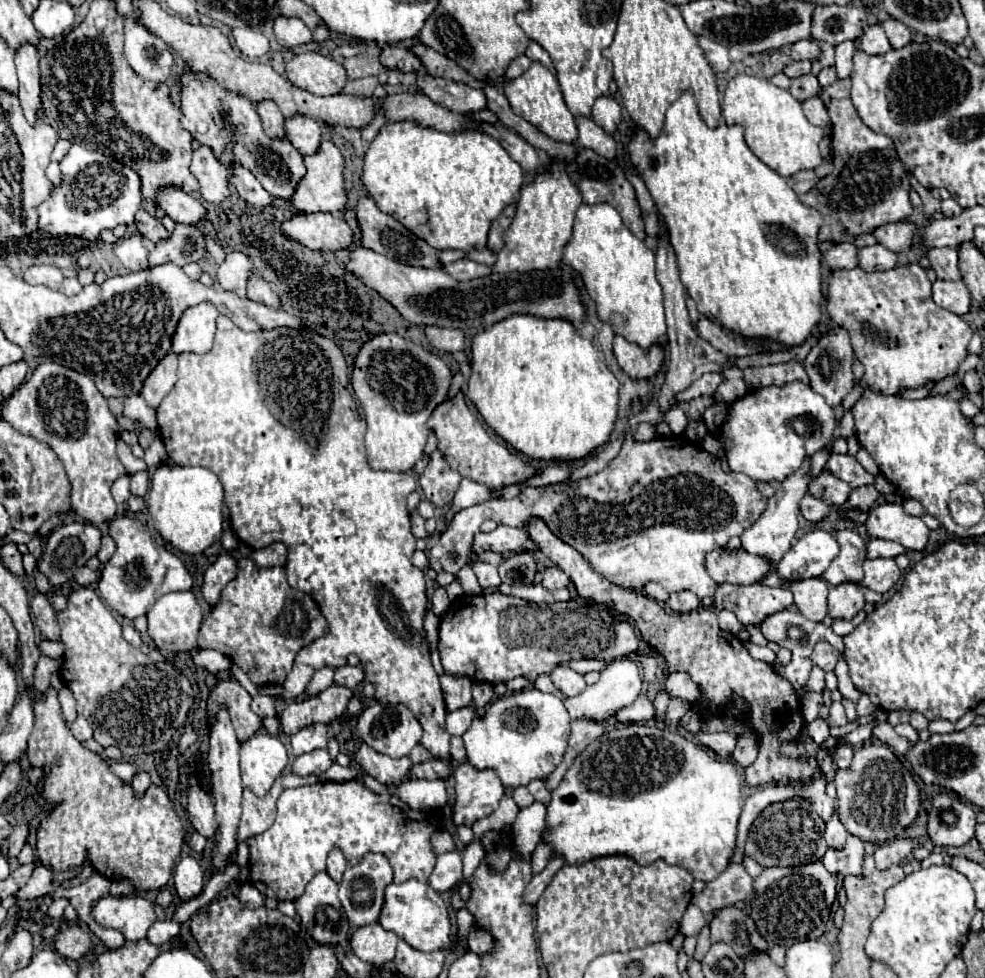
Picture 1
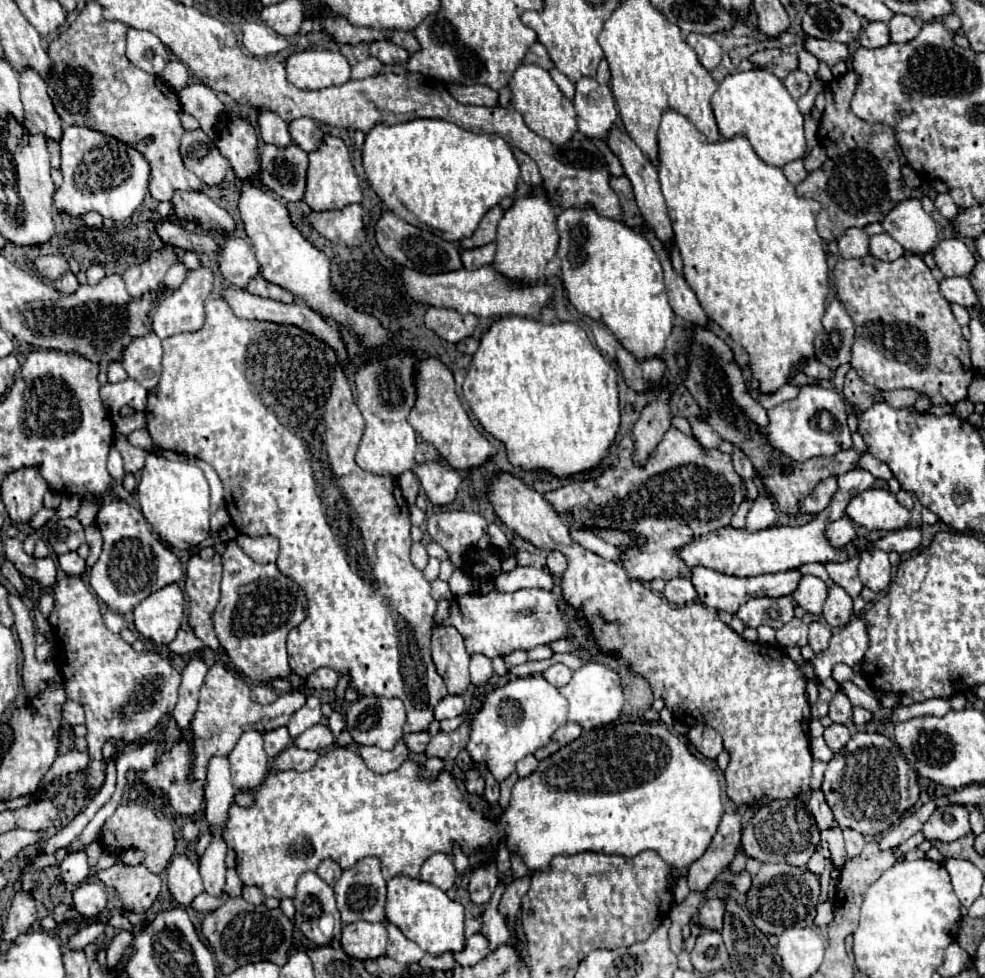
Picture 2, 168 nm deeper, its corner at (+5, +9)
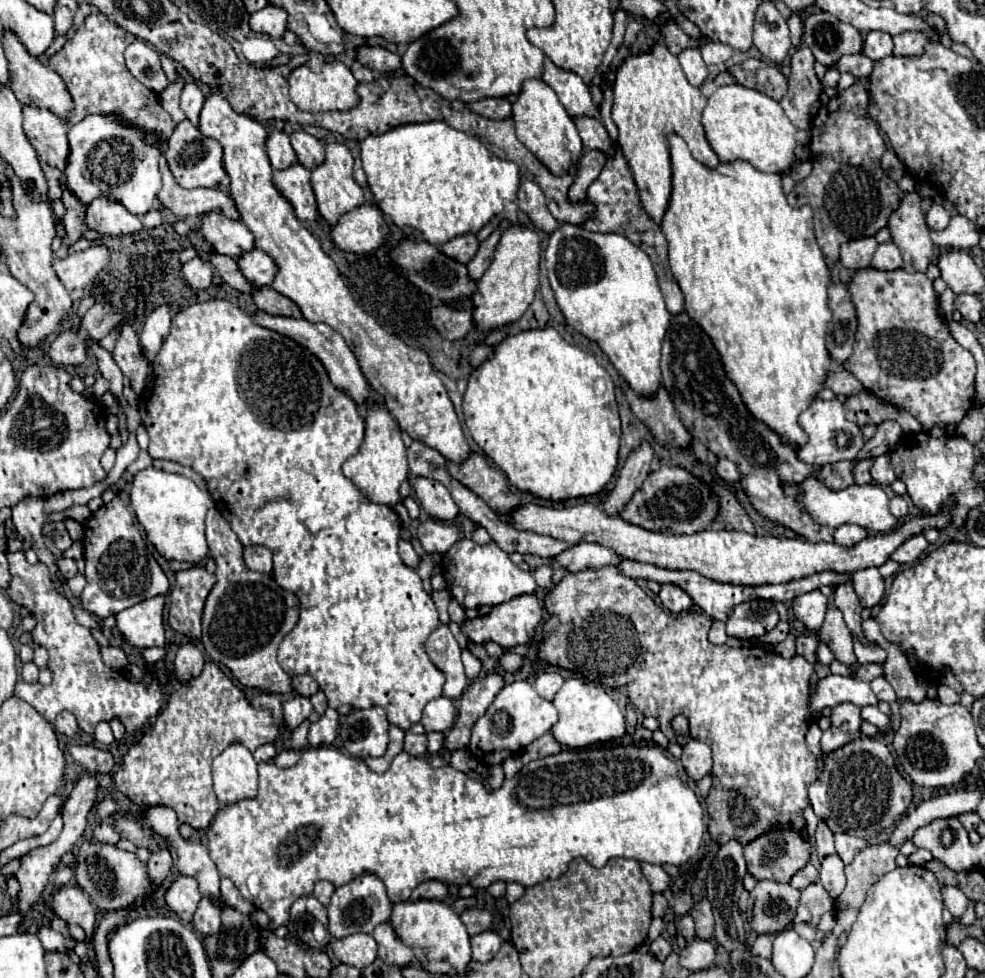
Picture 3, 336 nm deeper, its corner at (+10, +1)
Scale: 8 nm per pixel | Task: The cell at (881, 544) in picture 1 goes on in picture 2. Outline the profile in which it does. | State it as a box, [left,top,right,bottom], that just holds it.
[873,528,921,554]

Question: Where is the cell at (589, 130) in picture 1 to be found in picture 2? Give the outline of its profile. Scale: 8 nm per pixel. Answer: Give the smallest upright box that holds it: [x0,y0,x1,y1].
[551,68,575,100]

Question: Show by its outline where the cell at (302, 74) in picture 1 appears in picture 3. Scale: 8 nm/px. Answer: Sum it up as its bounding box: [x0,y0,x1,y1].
[288,62,358,112]

